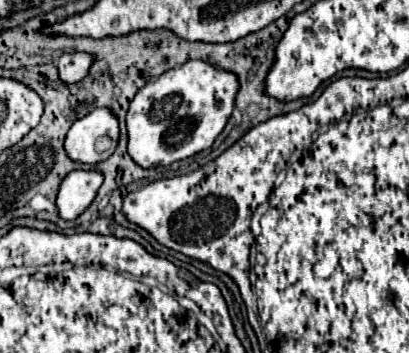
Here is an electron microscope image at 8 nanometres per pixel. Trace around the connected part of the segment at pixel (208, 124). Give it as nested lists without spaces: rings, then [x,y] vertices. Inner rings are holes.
[[[188,60],[186,64],[166,70],[160,78],[142,86],[132,98],[126,112],[126,130],[128,130],[128,156],[142,168],[168,166],[176,160],[194,156],[212,146],[216,136],[224,130],[232,110],[234,94],[238,90],[238,80],[226,70],[216,70],[212,64],[202,60]]]

